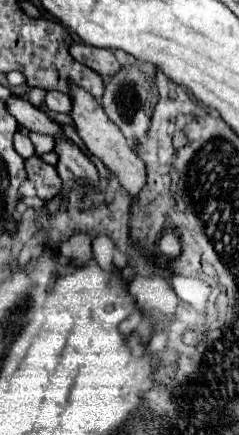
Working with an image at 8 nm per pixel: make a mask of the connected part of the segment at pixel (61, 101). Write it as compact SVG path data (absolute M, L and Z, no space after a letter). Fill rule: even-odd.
M48 92L46 94L46 106L48 106L48 110L52 110L52 112L58 112L58 114L70 114L72 110L72 100L70 100L70 96L66 96L66 94L60 94L60 92Z

